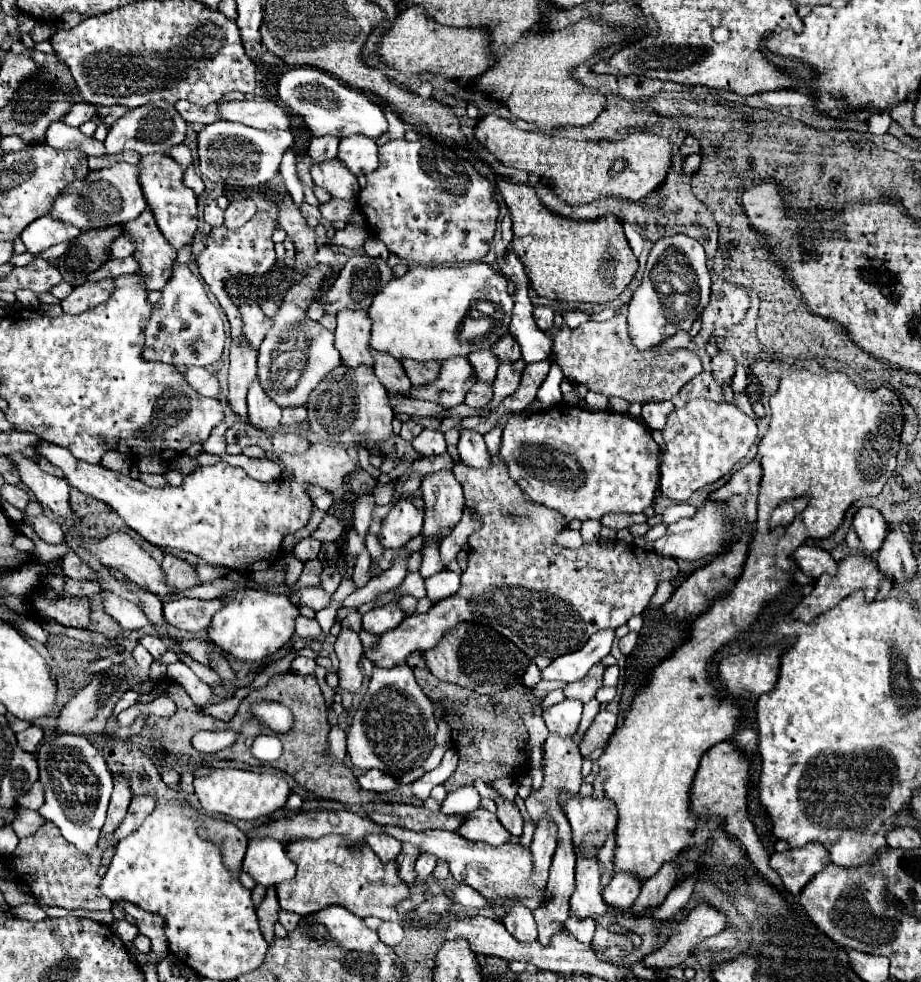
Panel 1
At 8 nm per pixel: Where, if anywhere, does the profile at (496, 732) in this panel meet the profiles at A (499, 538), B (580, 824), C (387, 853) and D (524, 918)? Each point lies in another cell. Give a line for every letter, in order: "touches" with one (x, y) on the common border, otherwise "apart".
A: touches (412, 652)
B: apart
C: apart
D: apart

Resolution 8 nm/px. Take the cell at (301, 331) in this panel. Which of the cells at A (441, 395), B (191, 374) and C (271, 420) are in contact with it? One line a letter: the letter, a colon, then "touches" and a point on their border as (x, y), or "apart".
A: apart
B: apart
C: touches (268, 394)

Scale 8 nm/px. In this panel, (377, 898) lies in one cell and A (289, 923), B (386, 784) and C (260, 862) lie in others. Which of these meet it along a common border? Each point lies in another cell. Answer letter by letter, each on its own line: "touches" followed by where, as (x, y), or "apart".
A: touches (291, 911)
B: apart
C: touches (290, 860)

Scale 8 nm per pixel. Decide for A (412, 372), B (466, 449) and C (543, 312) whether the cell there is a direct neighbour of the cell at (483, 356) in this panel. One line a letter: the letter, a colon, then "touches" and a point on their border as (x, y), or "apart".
A: apart
B: apart
C: apart

